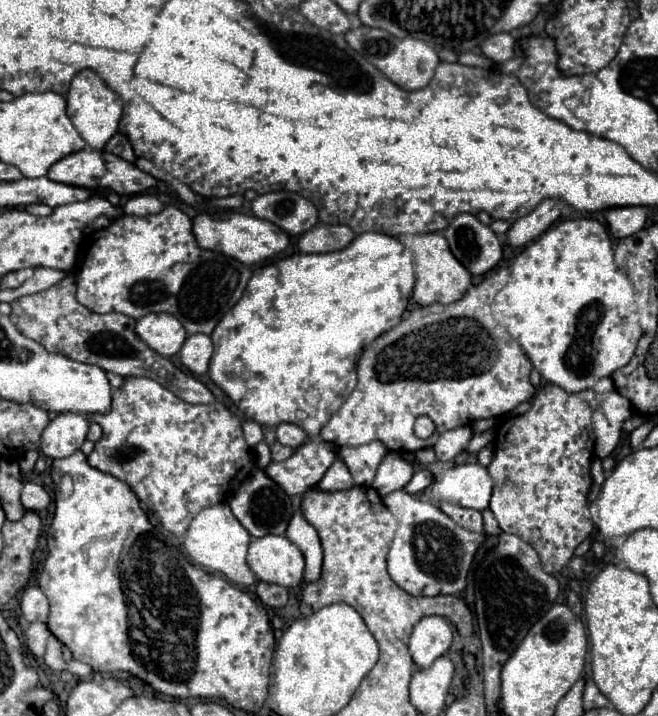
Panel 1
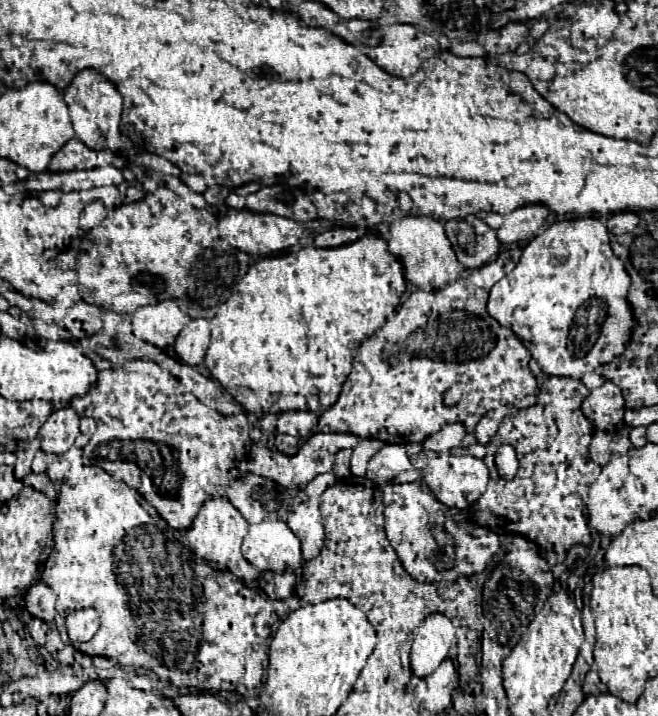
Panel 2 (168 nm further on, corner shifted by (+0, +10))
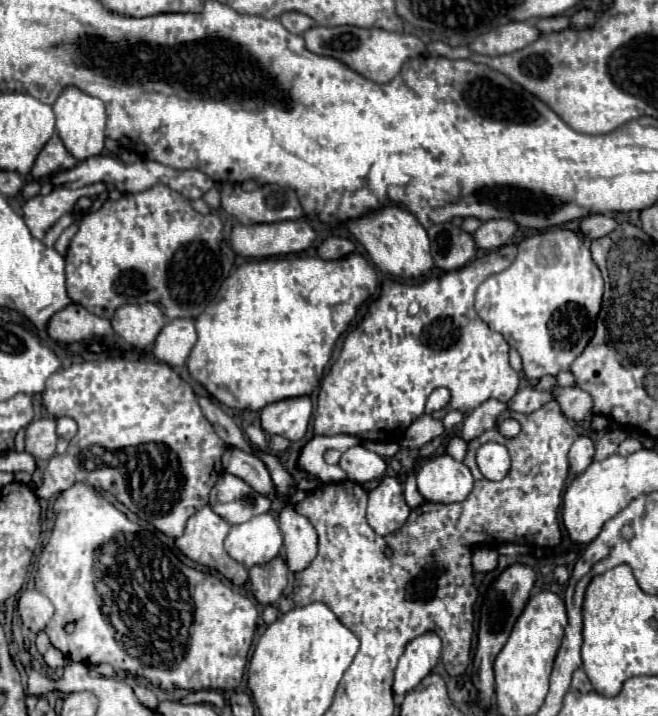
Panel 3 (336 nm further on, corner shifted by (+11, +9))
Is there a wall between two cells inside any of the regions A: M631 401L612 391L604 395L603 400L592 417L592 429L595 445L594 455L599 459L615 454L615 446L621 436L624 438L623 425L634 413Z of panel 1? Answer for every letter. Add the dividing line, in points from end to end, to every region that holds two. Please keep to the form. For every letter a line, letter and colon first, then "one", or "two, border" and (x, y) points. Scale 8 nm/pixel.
A: one

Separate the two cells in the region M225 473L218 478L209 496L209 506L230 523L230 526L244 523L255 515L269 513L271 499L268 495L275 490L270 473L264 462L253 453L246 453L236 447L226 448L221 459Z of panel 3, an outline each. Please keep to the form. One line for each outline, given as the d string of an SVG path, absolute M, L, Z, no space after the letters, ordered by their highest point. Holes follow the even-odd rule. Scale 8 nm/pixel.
M230 447L226 448L221 462L225 473L240 477L260 495L268 496L275 490L268 469L257 455Z
M224 473L218 478L209 496L209 506L230 523L244 523L255 515L269 513L271 499L253 491L240 477Z

